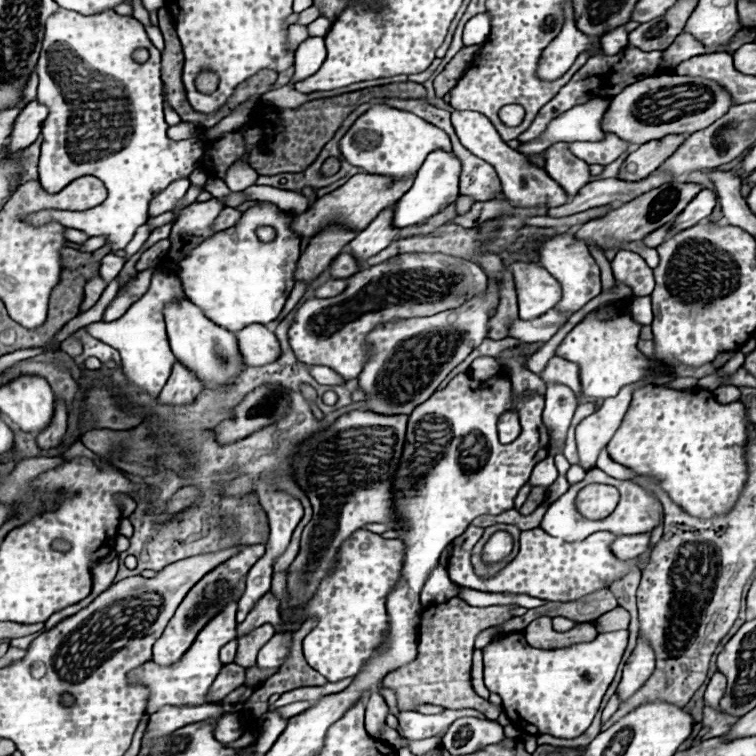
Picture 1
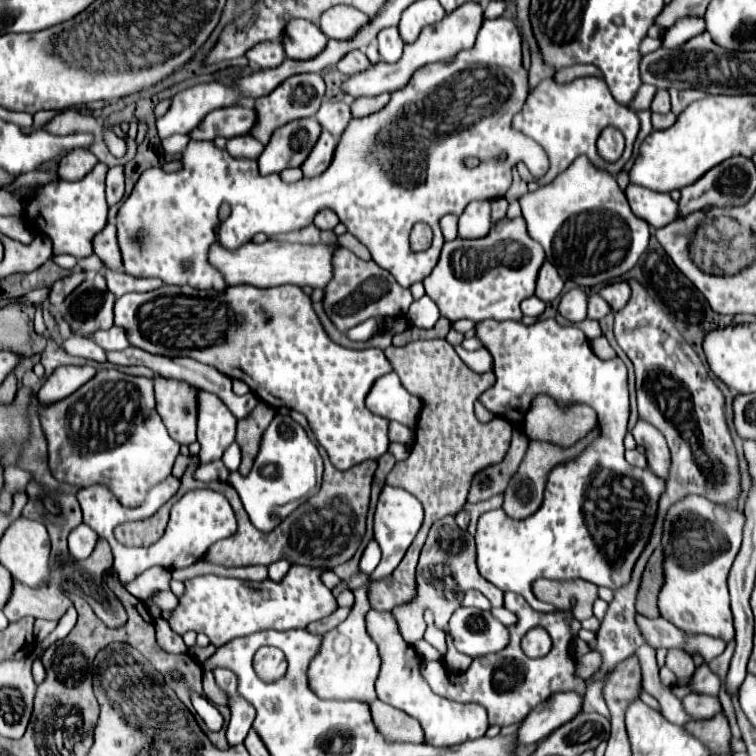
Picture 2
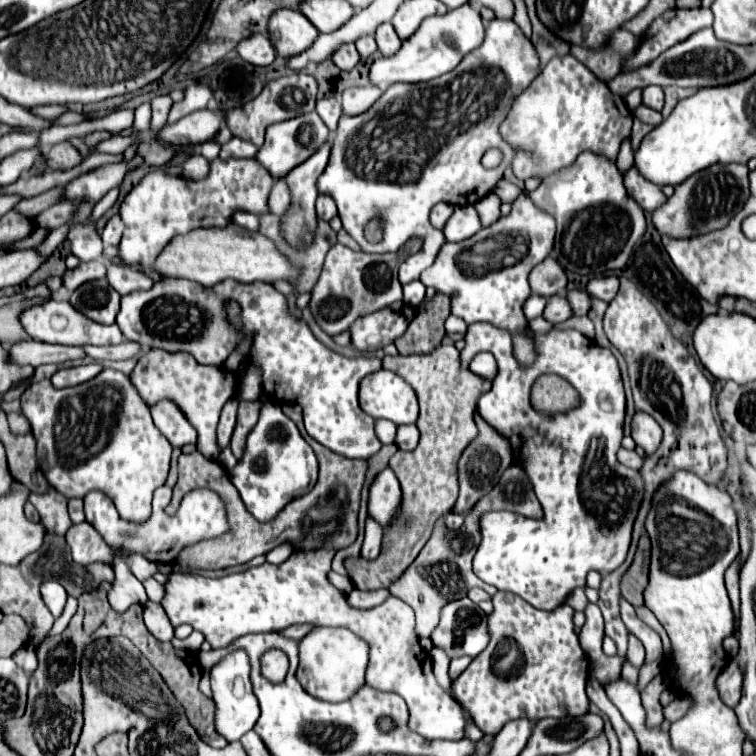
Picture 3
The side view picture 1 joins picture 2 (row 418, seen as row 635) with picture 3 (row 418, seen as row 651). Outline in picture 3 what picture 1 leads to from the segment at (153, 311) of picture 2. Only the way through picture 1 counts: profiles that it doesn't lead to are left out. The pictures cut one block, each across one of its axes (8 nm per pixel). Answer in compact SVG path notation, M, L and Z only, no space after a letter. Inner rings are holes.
M168 278L168 282L156 282L152 290L146 292L132 292L122 296L120 310L116 316L116 324L120 326L126 340L138 342L142 350L166 350L170 354L188 352L196 358L198 364L212 364L220 366L242 340L252 338L252 346L248 352L248 362L262 372L262 386L264 396L272 402L282 404L298 404L304 410L304 426L308 434L334 454L344 458L364 458L368 460L374 456L382 442L374 432L374 420L360 408L358 404L358 390L364 376L382 370L382 360L378 356L364 356L364 358L346 358L330 348L326 348L308 328L306 320L294 316L288 308L288 300L280 294L272 284L264 282L220 282L220 286L204 288L192 280L182 278ZM234 300L240 306L240 328L236 328L228 320L226 304Z

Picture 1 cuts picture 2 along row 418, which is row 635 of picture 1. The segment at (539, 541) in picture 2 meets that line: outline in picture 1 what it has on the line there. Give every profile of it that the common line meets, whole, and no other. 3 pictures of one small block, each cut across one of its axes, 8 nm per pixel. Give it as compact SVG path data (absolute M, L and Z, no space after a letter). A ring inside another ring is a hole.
M628 630L604 632L598 634L592 642L574 644L572 648L558 648L558 650L536 650L528 646L522 632L506 634L500 640L490 642L484 648L484 682L490 692L502 698L504 712L512 720L514 726L528 734L550 734L556 738L576 738L580 736L594 720L602 696L606 694L618 664L622 660L624 648L628 642Z

